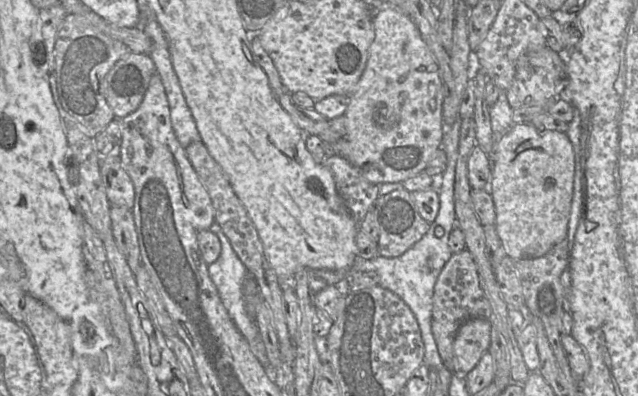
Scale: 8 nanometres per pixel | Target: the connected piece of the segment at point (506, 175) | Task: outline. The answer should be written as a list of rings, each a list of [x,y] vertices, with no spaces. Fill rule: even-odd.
[[[518,123],[513,125],[509,131],[496,139],[491,158],[491,178],[489,192],[495,205],[495,228],[503,244],[505,253],[513,260],[530,259],[542,257],[548,253],[557,243],[567,239],[568,224],[573,200],[579,200],[579,207],[583,209],[584,200],[584,174],[582,158],[575,154],[573,145],[566,132],[540,131],[529,123]]]

